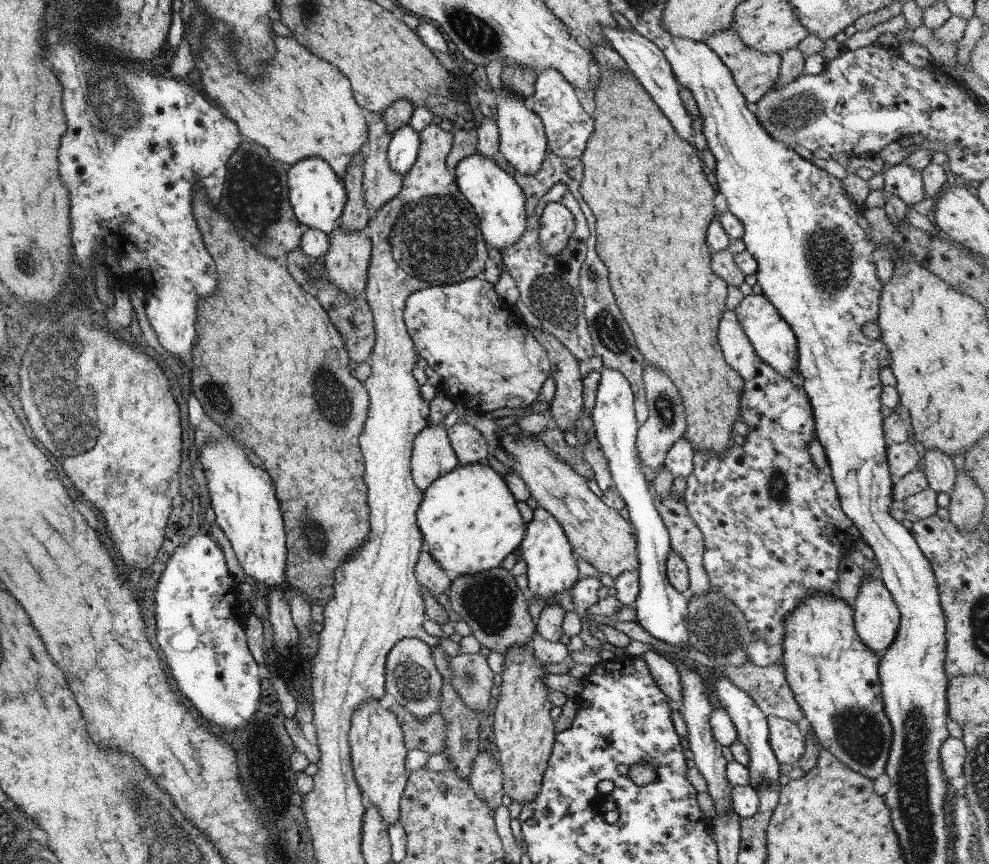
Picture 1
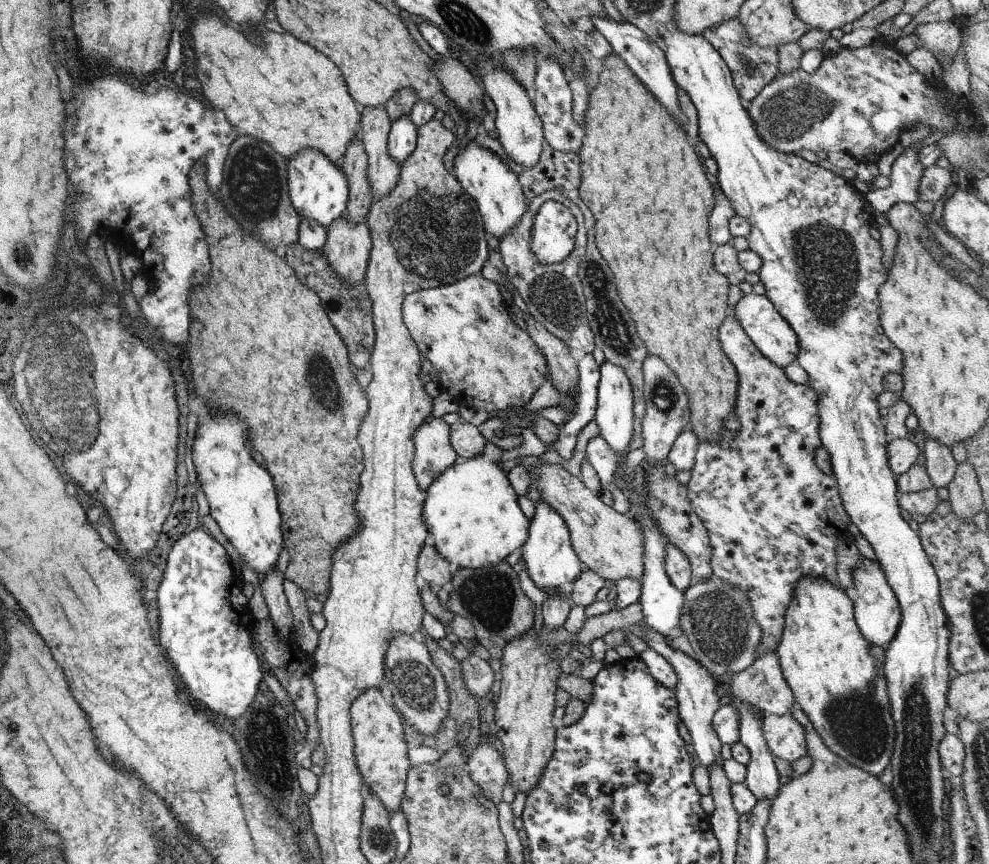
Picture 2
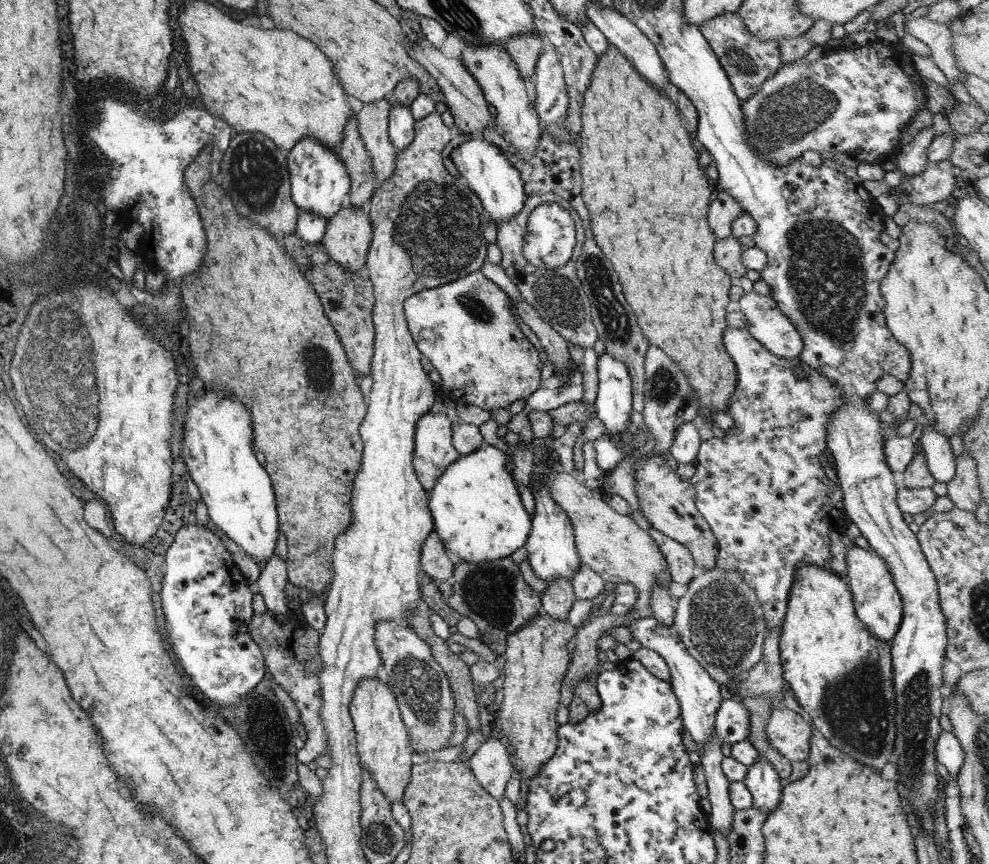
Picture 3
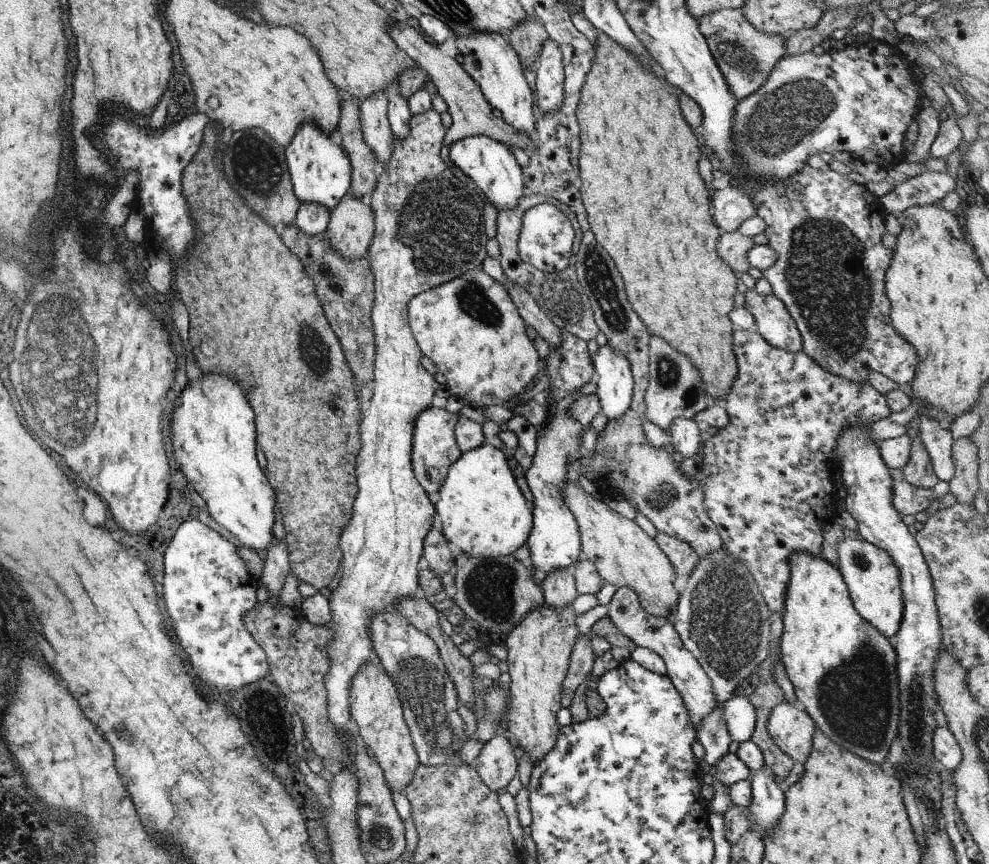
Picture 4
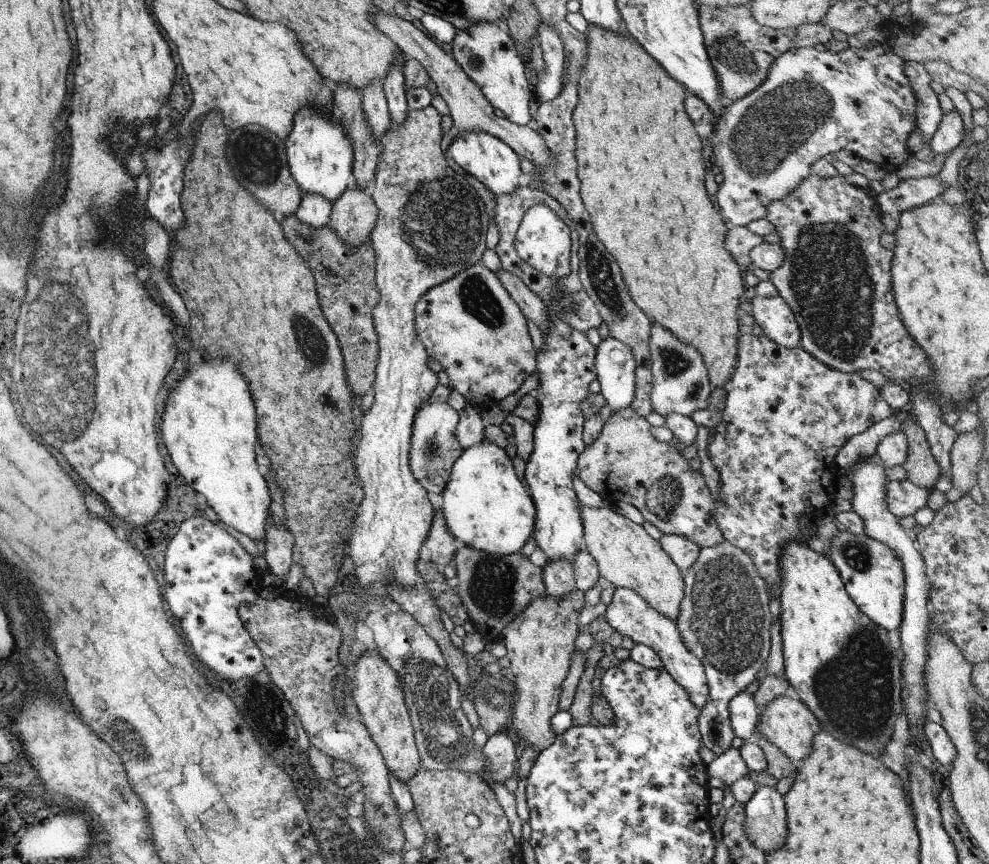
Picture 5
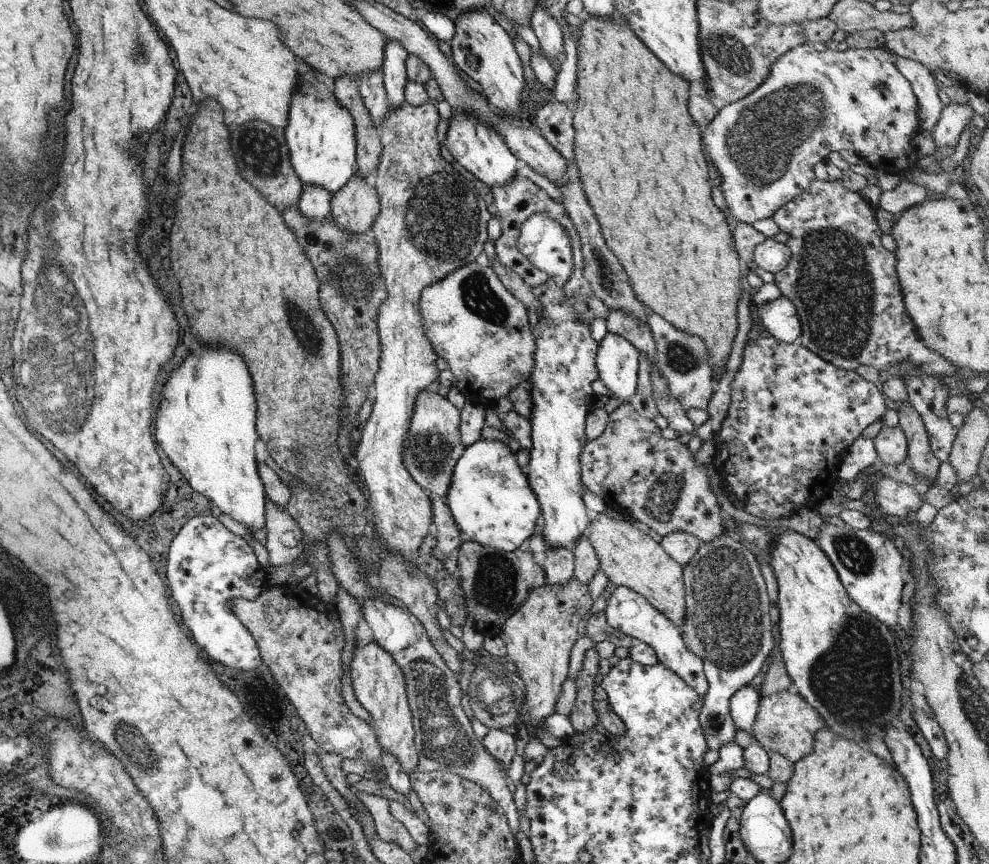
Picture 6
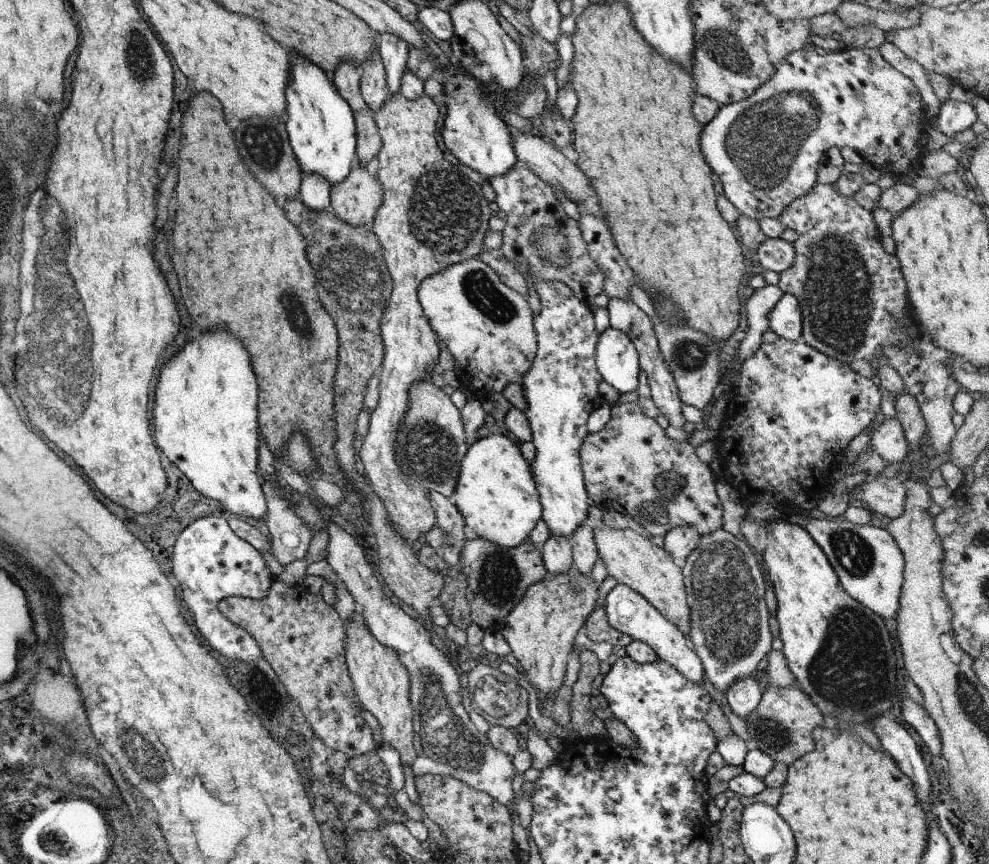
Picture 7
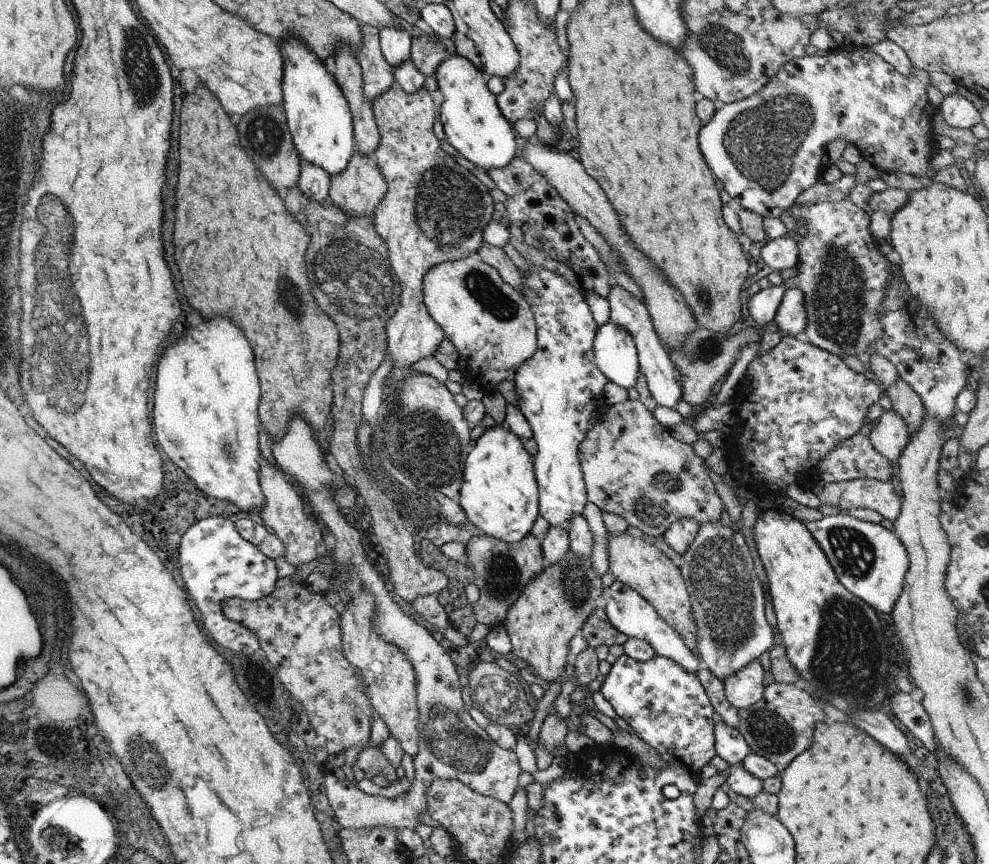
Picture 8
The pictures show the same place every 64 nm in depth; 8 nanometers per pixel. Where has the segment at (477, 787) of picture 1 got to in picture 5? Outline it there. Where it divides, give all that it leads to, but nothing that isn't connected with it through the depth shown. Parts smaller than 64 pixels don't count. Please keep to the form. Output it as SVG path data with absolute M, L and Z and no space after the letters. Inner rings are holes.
M503 729L487 736L481 748L487 759L486 773L497 782L503 781L512 776L512 770L517 766L513 741L509 739L507 732Z

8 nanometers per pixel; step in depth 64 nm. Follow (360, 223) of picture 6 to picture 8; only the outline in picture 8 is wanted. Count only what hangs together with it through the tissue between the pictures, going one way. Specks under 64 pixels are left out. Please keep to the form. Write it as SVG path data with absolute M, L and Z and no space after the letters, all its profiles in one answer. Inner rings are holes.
M355 152L349 158L349 162L345 165L345 170L341 170L341 174L335 174L329 178L328 198L333 206L337 206L345 216L365 216L370 219L374 214L377 204L383 199L387 192L387 184L385 178L381 176L377 164L369 162L367 155Z

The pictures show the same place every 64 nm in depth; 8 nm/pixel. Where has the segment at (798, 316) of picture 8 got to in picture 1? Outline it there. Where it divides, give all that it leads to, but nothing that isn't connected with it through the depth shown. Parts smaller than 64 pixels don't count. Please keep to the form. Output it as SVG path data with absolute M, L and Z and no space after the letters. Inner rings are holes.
M749 294L734 308L736 319L739 321L742 331L749 339L754 353L773 370L789 379L791 372L796 370L797 347L793 331L789 325L778 315L775 307L763 296L763 294Z

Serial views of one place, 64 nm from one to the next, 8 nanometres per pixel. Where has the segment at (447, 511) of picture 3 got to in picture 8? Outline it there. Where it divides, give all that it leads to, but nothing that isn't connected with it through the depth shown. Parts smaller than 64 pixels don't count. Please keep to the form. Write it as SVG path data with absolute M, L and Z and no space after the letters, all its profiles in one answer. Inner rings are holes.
M504 425L487 428L472 442L462 467L461 486L457 492L457 501L466 523L473 525L483 532L483 535L501 540L505 544L515 544L529 534L536 517L539 514L538 491L533 474L533 464L529 454L523 448L523 441Z

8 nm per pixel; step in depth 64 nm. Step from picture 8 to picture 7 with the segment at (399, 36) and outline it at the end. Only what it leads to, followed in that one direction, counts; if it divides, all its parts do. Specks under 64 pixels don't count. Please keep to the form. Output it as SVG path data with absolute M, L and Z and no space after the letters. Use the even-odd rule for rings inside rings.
M381 32L377 36L376 51L383 63L390 94L399 93L400 78L406 70L408 44L398 36Z

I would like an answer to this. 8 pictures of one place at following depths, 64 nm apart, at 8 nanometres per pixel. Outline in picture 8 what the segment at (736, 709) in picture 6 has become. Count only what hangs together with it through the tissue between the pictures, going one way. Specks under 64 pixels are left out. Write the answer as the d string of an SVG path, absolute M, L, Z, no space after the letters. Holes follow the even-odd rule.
M755 657L745 666L722 680L725 698L737 710L751 706L761 698L763 690L763 674L765 674L765 658Z

